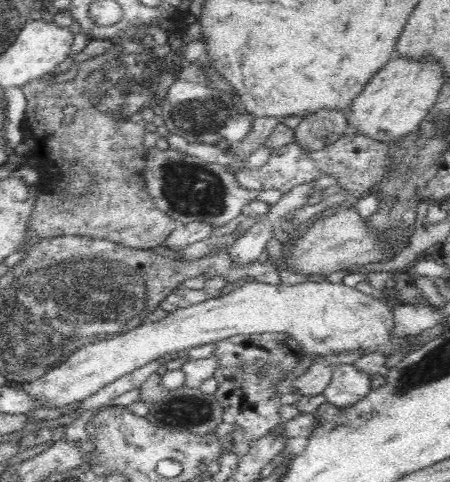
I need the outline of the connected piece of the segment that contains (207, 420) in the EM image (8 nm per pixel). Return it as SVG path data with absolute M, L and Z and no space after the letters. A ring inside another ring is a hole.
M153 373L140 387L141 395L138 401L151 403L146 418L156 427L170 431L188 431L198 435L216 431L216 427L223 422L225 408L217 402L214 395L206 395L199 388L190 389L180 387L167 390L160 385L161 375Z

